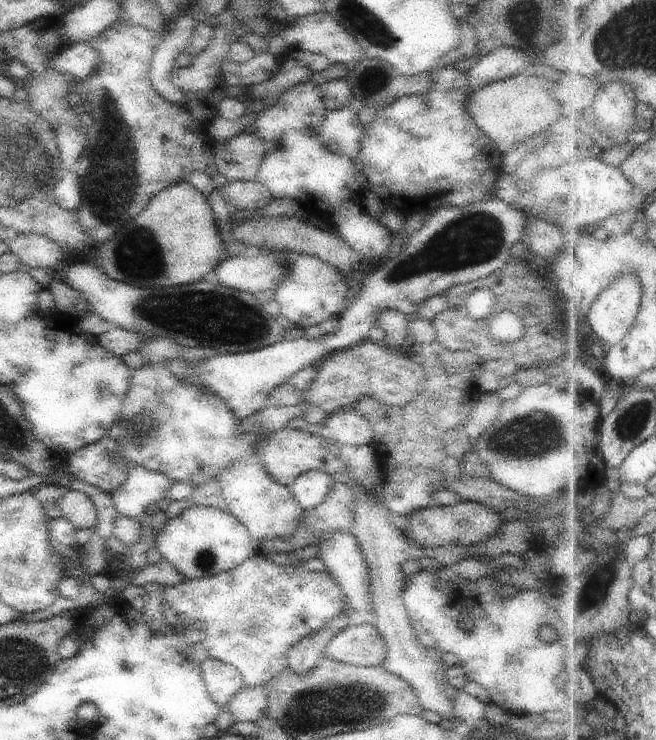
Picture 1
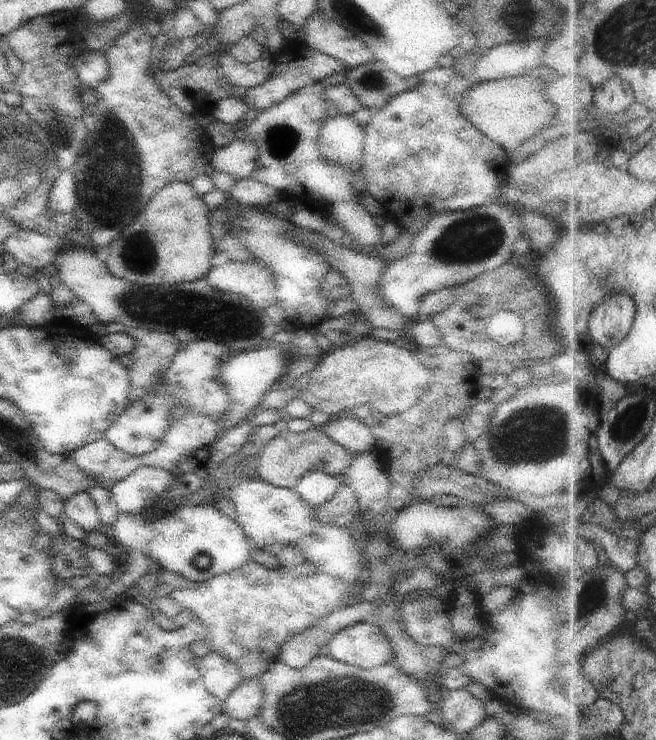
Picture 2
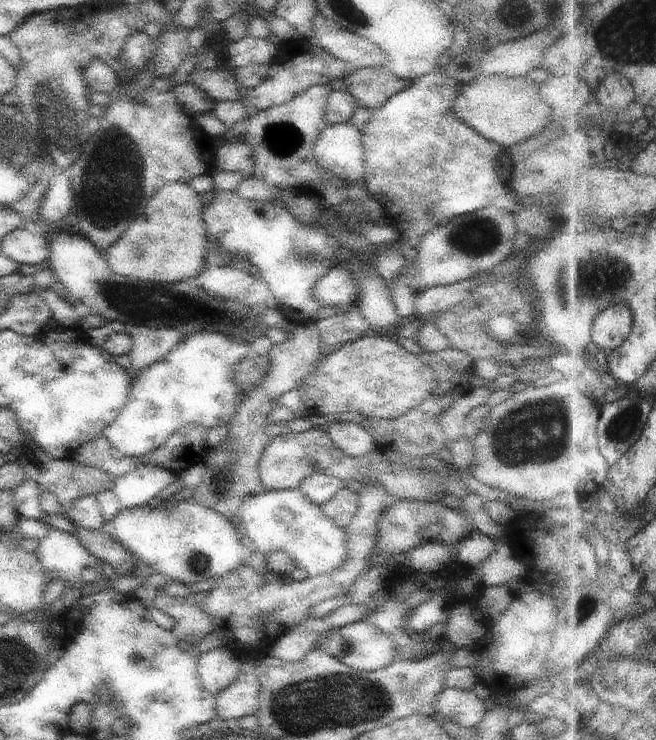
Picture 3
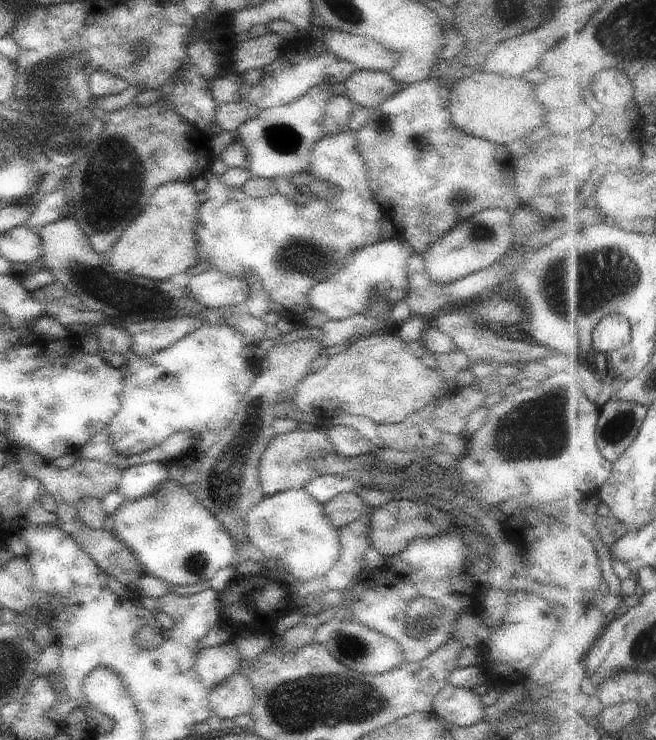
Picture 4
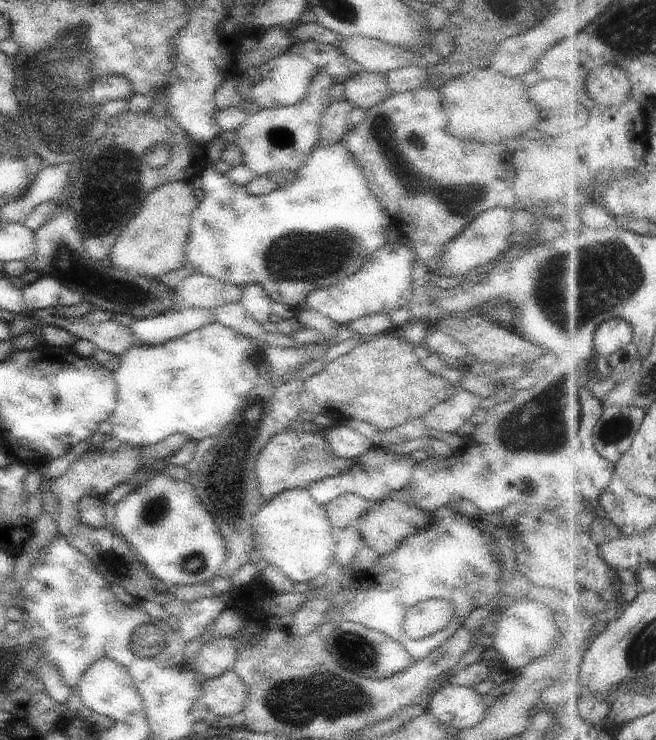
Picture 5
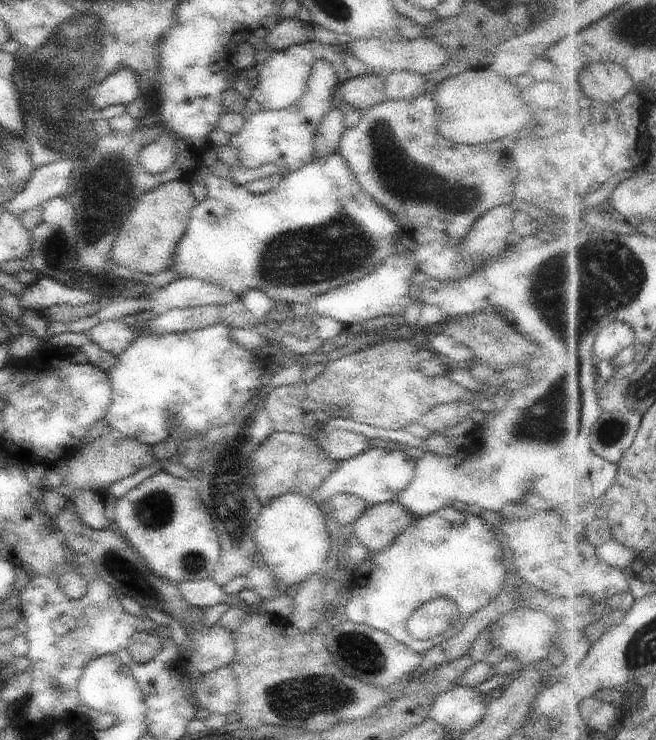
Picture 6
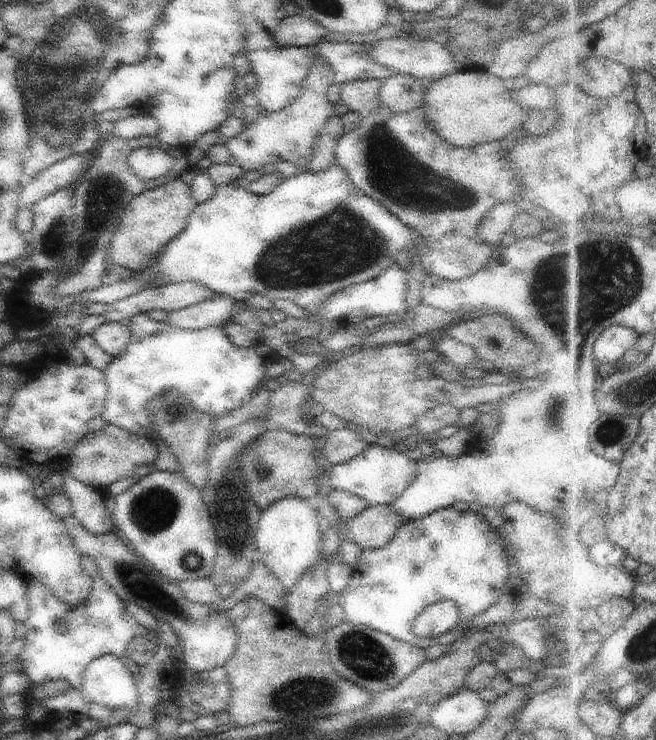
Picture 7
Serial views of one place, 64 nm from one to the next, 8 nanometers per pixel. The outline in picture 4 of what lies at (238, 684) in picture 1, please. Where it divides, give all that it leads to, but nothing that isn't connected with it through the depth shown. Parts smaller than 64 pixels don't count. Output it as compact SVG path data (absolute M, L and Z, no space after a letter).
M228 639L220 645L201 648L193 660L193 668L201 684L207 690L213 690L217 684L237 672L239 662L237 647Z

